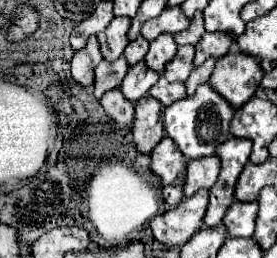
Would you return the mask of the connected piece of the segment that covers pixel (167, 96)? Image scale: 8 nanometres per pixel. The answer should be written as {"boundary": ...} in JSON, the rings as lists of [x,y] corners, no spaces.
{"boundary":[[[161,75],[159,81],[151,87],[149,95],[151,95],[153,99],[157,99],[161,105],[169,107],[171,103],[175,103],[175,101],[179,101],[179,99],[185,97],[185,85],[183,85],[183,83],[169,83],[169,81]]]}

